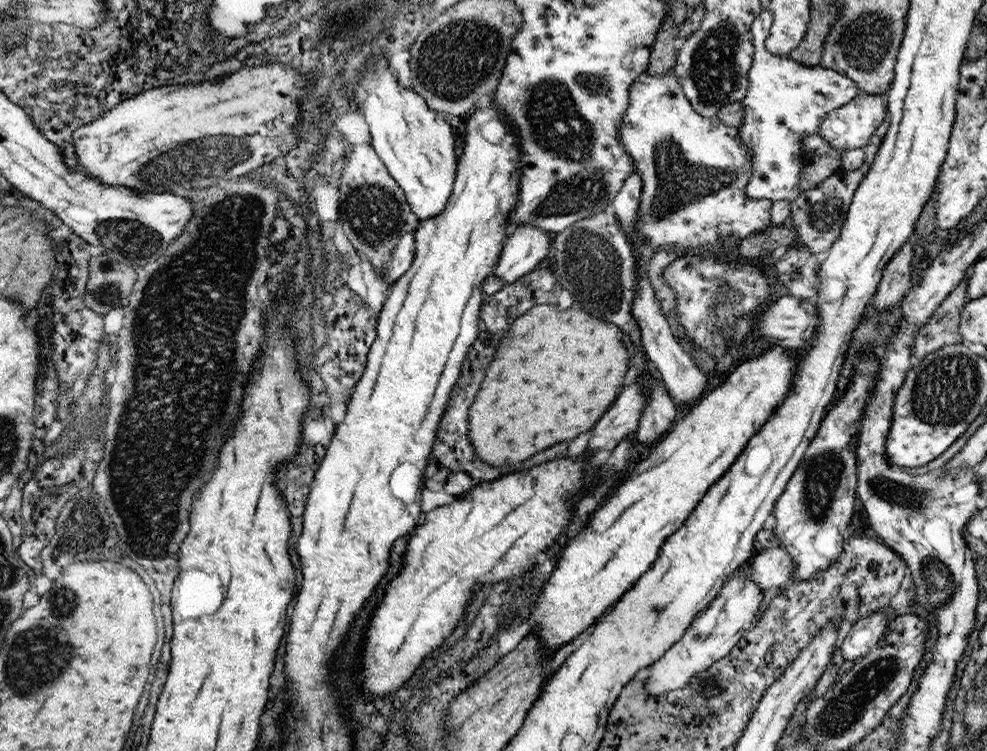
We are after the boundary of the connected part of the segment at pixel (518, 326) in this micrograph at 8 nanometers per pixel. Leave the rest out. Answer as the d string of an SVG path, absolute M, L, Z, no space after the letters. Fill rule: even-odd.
M555 301L529 308L513 320L510 330L500 341L496 356L486 370L482 388L470 406L470 438L478 456L492 466L516 464L552 444L572 440L578 434L592 430L616 400L626 380L626 370L628 354L618 326L590 316L578 305L562 312L556 308Z

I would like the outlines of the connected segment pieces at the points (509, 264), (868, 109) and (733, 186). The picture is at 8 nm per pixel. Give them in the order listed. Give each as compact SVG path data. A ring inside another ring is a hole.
M522 226L513 228L506 237L504 251L498 258L498 266L494 267L494 273L501 278L503 284L516 282L532 270L546 258L550 252L550 236L548 232L536 228L536 226Z
M882 93L879 95L859 94L848 104L829 112L821 124L819 134L830 142L830 148L834 152L834 156L838 158L838 152L841 156L845 150L864 148L886 115L886 95Z
M673 68L659 77L647 72L638 76L630 87L629 105L619 129L619 139L632 157L635 172L644 182L638 205L636 232L640 238L648 240L656 251L668 248L676 249L680 255L728 255L721 244L724 238L730 236L740 243L744 238L760 234L771 226L773 202L766 198L750 198L745 192L752 178L755 156L750 148L742 144L739 127L722 124L716 115L708 117L698 114Z

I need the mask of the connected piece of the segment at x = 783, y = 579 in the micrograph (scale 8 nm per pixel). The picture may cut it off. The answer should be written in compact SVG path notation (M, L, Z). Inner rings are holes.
M783 546L759 548L746 567L750 577L762 590L786 586L795 576L796 563Z

